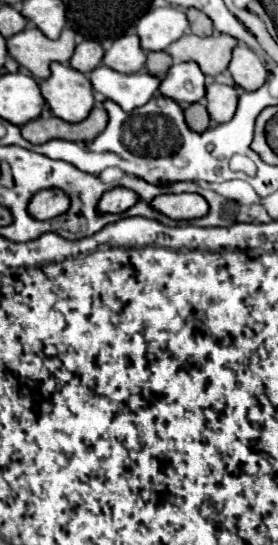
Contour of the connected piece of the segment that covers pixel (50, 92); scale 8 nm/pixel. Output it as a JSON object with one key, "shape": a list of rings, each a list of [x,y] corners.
{"shape":[[[52,64],[50,78],[40,82],[40,92],[50,106],[50,112],[64,122],[84,120],[92,106],[94,94],[84,74],[76,72],[68,64]]]}

